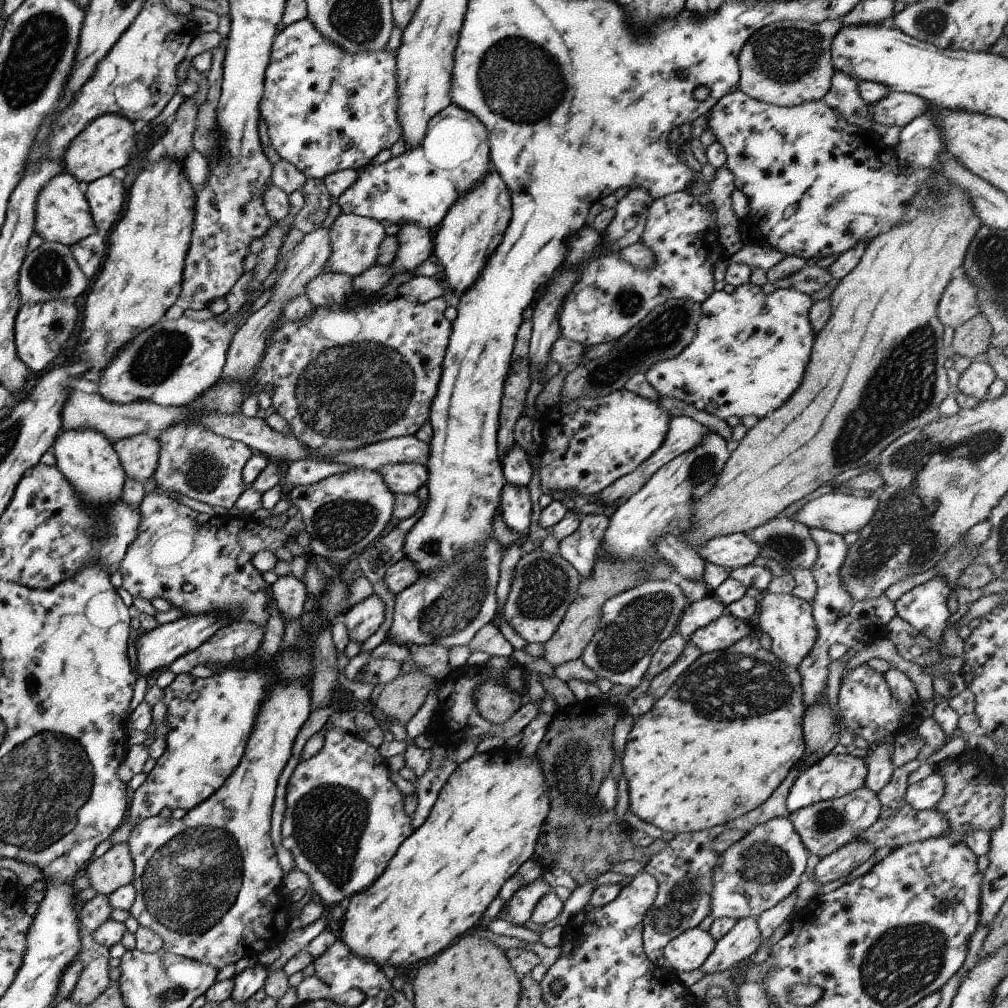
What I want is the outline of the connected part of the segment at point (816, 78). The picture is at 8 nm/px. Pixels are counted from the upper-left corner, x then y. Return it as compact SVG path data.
M841 19L812 24L805 20L770 23L748 38L738 55L739 88L756 100L793 107L823 98L830 90L832 68L830 46L843 26Z

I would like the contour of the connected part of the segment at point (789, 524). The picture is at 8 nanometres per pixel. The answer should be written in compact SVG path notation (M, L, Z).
M778 515L768 524L745 532L746 536L760 546L760 556L770 561L785 564L790 568L810 569L817 558L814 539L810 528L804 523Z

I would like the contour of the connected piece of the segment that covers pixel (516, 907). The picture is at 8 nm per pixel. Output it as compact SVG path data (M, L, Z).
M540 876L539 879L521 886L495 918L512 922L514 926L531 926L530 918L536 903L551 890L551 886Z

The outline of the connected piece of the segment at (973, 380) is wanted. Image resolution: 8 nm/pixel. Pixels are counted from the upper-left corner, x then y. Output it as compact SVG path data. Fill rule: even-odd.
M982 359L972 360L970 366L961 373L957 388L962 394L982 401L988 397L988 388L996 378L991 364Z

